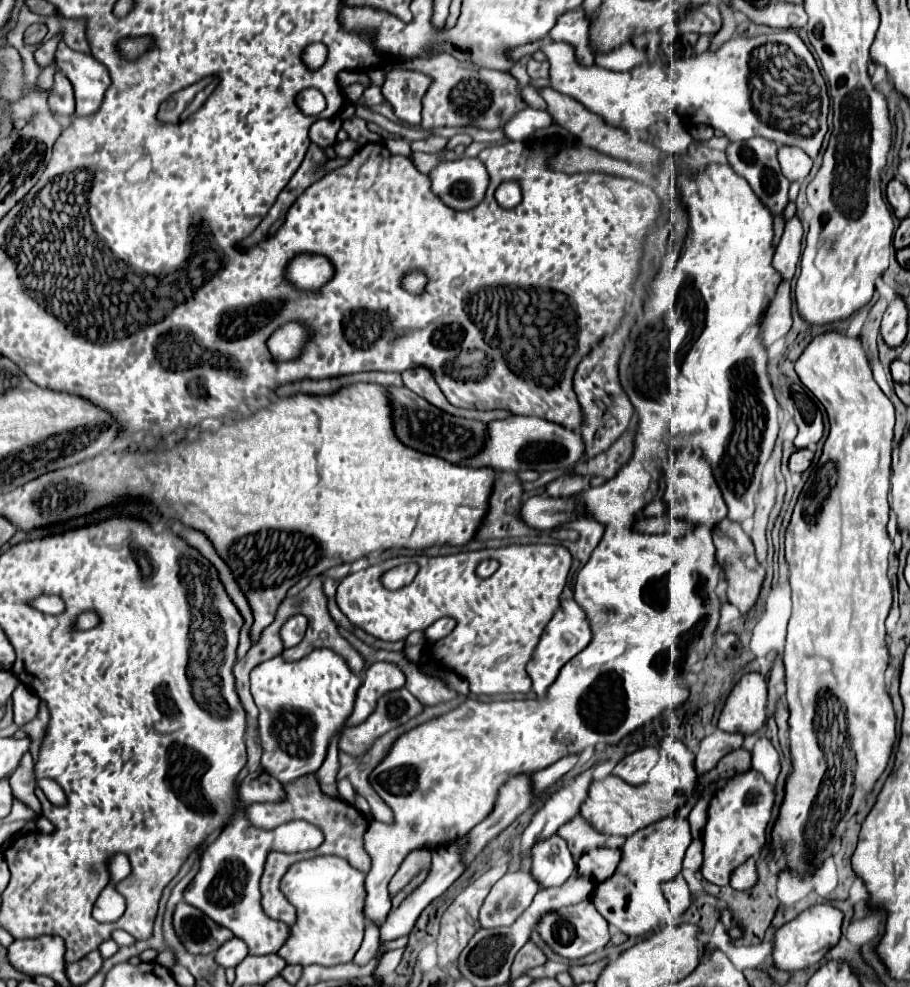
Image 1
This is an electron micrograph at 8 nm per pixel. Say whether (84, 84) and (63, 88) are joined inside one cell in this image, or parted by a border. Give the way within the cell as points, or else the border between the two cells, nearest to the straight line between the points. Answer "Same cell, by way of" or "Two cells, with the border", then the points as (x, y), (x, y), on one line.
Two cells, with the border (58, 69), (67, 76), (74, 86), (76, 98), (74, 115)

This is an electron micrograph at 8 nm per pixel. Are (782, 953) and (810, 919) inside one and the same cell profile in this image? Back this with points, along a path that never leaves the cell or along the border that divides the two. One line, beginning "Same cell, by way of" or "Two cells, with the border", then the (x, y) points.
Same cell, by way of (791, 938)

